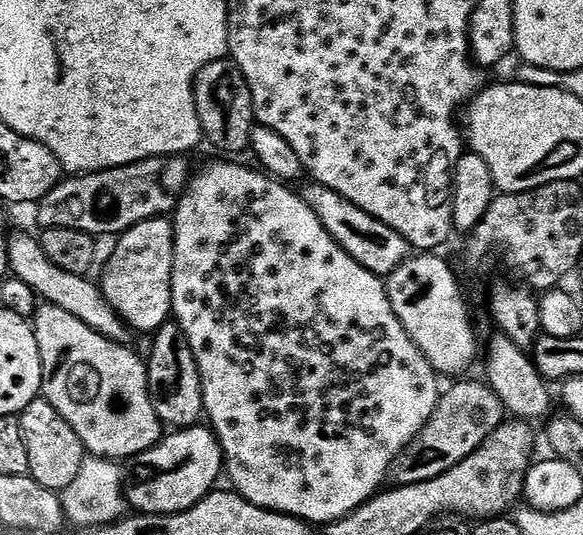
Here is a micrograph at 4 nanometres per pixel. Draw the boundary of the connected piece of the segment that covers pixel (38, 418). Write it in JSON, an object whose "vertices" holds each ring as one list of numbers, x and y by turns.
{"vertices":[[40,396,29,403,22,414,18,415,18,420,25,440,25,452,29,456,29,477,37,480,37,484,56,492,73,484,73,480,77,480,77,472,81,472,85,451,77,432,73,432,73,428,60,416,57,408,53,408,53,404]]}

